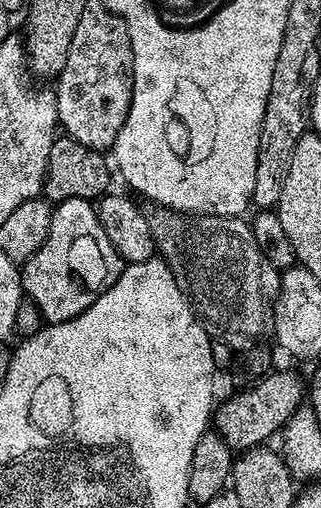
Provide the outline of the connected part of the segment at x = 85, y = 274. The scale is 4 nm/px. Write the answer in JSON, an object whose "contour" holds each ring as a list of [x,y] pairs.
{"contour":[[[87,199],[56,204],[47,241],[21,267],[21,290],[39,309],[46,324],[62,323],[87,309],[120,277],[121,254],[107,241],[97,208]]]}

